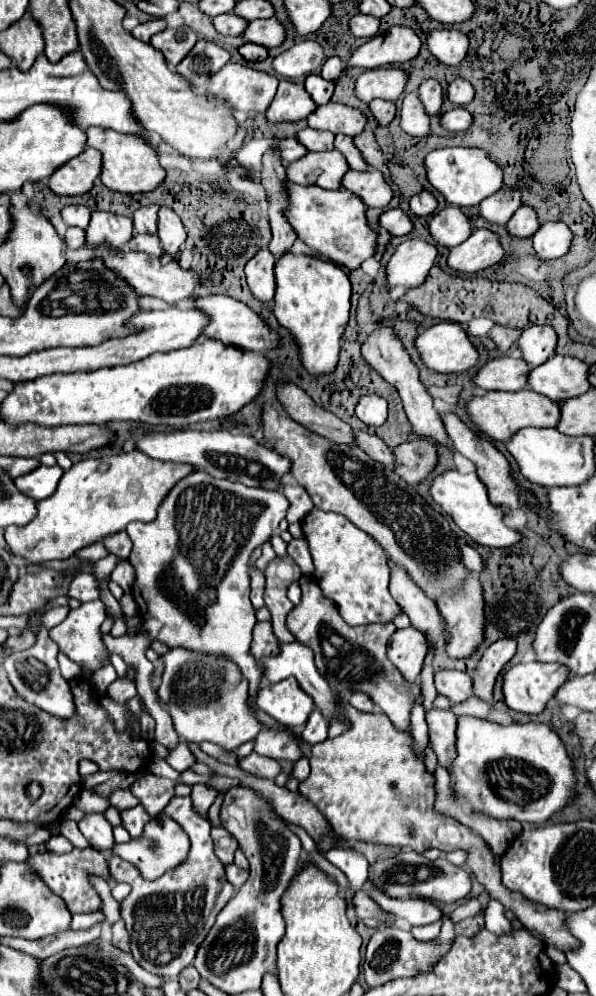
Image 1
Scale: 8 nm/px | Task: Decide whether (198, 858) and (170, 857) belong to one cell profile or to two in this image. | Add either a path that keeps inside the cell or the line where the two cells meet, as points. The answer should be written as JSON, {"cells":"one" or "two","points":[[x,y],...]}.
{"cells":"two","points":[[154,880],[163,876],[163,874],[165,874],[166,871],[171,871],[171,868],[179,867],[187,859],[189,839],[185,831]]}

